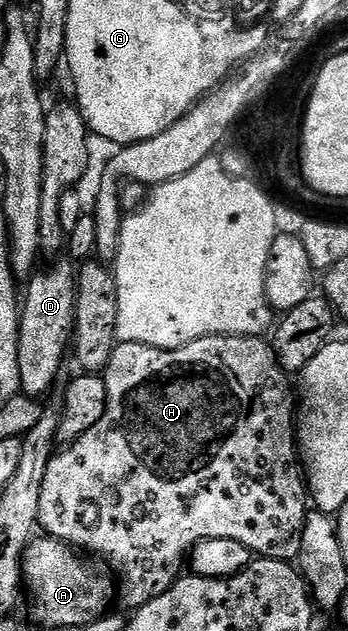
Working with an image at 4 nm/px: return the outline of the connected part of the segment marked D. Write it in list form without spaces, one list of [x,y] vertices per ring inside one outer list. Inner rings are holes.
[[[60,261],[49,269],[41,268],[33,272],[26,281],[28,290],[25,293],[23,290],[22,293],[18,371],[20,390],[27,397],[41,398],[55,383],[64,355],[73,344],[73,332],[76,328],[77,270],[73,262],[68,261]]]

